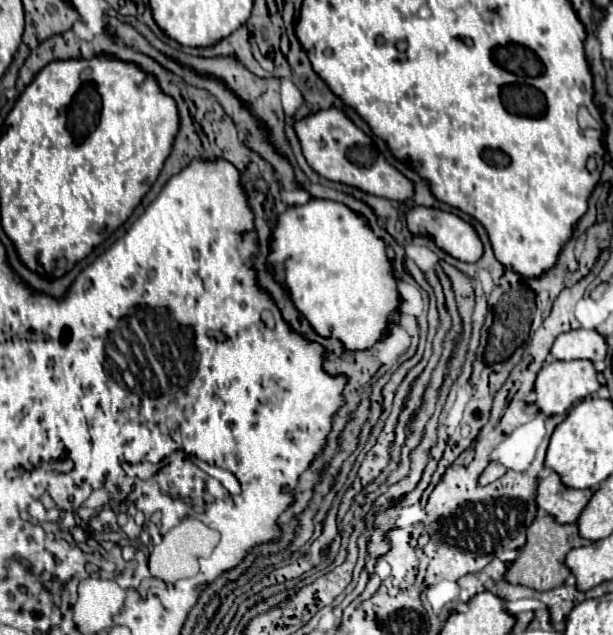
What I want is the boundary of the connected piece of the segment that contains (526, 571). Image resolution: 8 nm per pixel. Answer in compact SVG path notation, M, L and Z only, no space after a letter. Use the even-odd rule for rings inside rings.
M538 509L538 515L534 519L534 525L528 527L526 531L528 541L522 547L522 555L510 565L506 579L510 583L518 583L536 591L550 591L554 587L564 585L564 581L572 575L572 571L566 567L566 553L574 547L582 547L582 545L590 545L592 541L580 537L578 533L578 525L576 523L566 523L560 525L556 521L556 517L544 513L544 509Z

